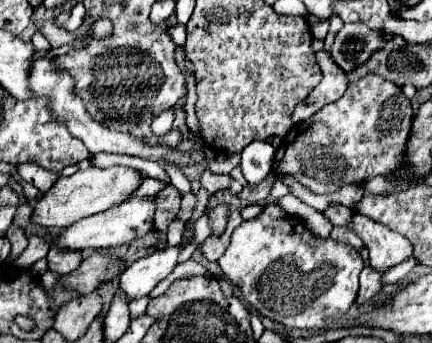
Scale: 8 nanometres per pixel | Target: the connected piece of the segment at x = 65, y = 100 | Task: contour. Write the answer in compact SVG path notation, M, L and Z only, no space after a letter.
M38 58L32 66L32 72L30 72L30 90L34 92L36 98L40 96L46 96L50 98L50 110L54 114L54 118L58 122L66 122L68 130L72 132L72 136L80 138L86 148L96 154L96 152L110 152L110 154L130 154L130 156L140 156L140 158L148 158L152 162L158 162L158 160L166 160L170 162L172 166L176 168L182 168L182 166L190 166L192 160L190 160L190 154L184 154L182 150L178 148L170 148L170 146L164 146L164 144L148 144L144 140L136 140L134 136L128 136L126 132L116 132L116 130L110 130L106 126L102 126L100 122L92 120L92 116L88 116L88 110L84 108L84 102L74 94L74 82L72 82L72 76L68 76L68 72L60 70L54 62L54 58Z

